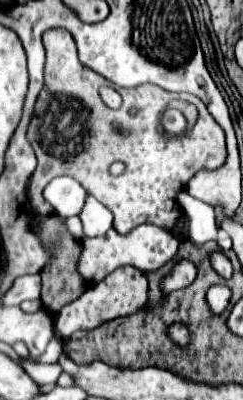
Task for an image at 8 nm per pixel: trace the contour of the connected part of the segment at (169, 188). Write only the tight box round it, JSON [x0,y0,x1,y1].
[27,29,227,235]

